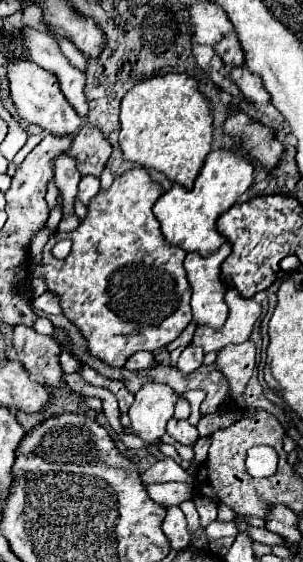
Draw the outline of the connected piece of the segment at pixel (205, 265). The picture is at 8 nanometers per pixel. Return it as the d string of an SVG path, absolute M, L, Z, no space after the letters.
M225 242L215 254L203 258L195 252L187 254L185 270L191 286L191 308L193 326L209 326L213 330L223 328L229 308L223 300L225 286L219 282L219 266L231 254L229 242Z

